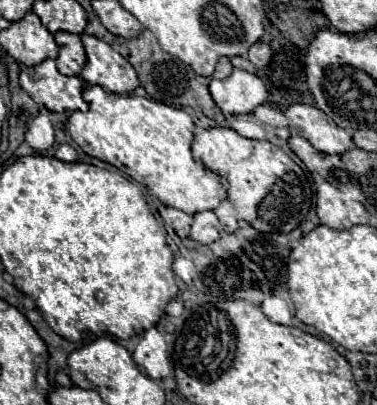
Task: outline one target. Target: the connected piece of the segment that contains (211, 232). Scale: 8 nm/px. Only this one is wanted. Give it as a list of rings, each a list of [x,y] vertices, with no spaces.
[[[205,210],[193,216],[193,226],[191,226],[191,234],[189,238],[197,240],[199,244],[213,244],[219,238],[219,220],[215,216],[215,212]]]

